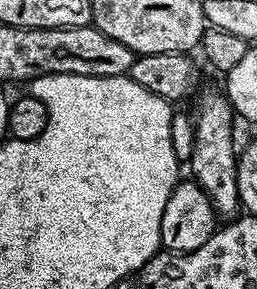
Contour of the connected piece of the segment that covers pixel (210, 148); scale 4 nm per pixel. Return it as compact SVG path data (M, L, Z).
M224 94L203 96L197 103L195 114L197 140L193 146L193 156L187 160L187 167L193 170L192 178L205 190L213 210L221 217L236 216L241 207L235 147L233 151L233 119L235 112Z

